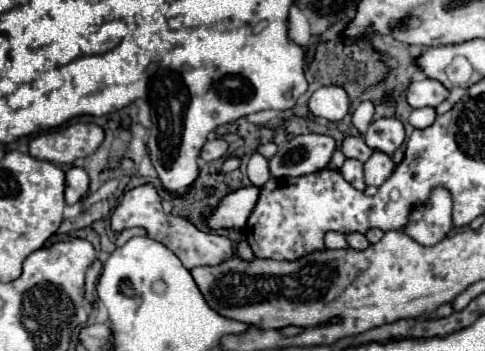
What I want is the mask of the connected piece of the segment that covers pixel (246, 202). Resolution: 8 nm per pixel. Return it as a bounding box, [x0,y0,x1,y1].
[207,186,259,230]

